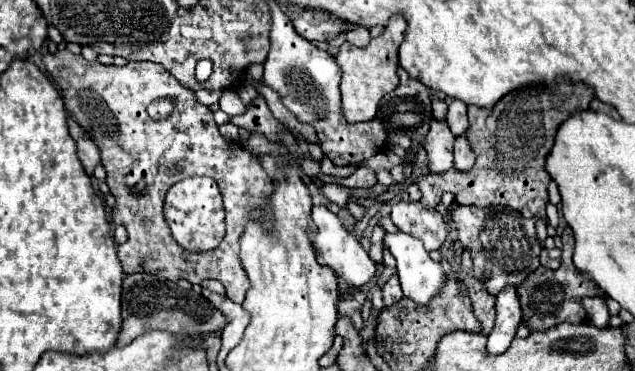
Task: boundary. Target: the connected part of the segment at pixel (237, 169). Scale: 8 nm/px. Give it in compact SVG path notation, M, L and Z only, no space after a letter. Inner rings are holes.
M57 50L55 54L43 54L43 66L47 74L55 78L55 84L59 84L65 100L67 114L91 136L91 140L101 150L101 164L107 170L107 186L111 188L111 194L117 200L117 208L113 210L113 222L125 226L129 232L129 240L119 246L119 258L123 264L125 274L135 272L151 272L153 276L159 276L159 280L171 280L177 282L179 278L189 280L191 284L201 284L205 278L219 280L225 286L225 294L233 302L243 302L247 290L251 288L251 282L241 266L239 260L239 236L245 232L247 220L253 216L255 208L263 208L267 204L267 198L273 194L273 182L257 162L257 158L241 148L237 142L229 142L219 134L219 128L213 120L213 112L197 102L195 92L179 86L179 82L161 66L153 62L129 62L127 66L105 66L99 62L87 62L83 56L75 56L69 50ZM163 96L175 98L175 110L167 120L155 122L147 116L147 106ZM189 176L209 176L217 182L221 196L223 196L223 208L225 208L225 224L227 234L225 240L209 250L209 252L191 252L175 244L175 238L171 236L171 230L163 216L163 200L167 190Z

